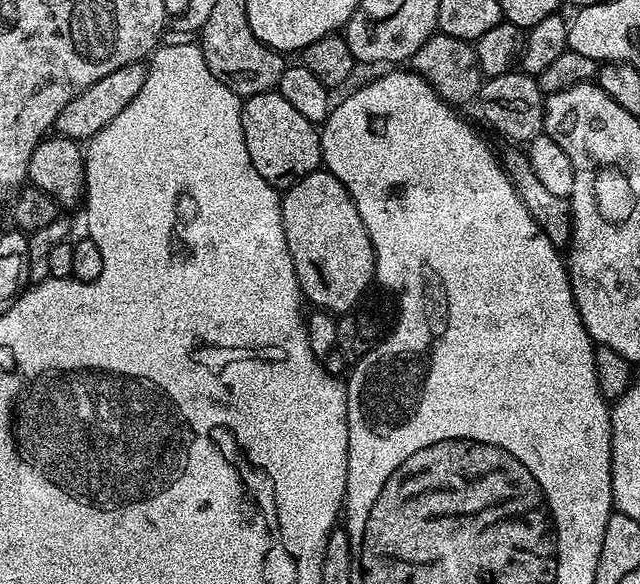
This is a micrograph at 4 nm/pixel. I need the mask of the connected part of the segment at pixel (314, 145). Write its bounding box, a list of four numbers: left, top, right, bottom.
[240,89,321,189]

